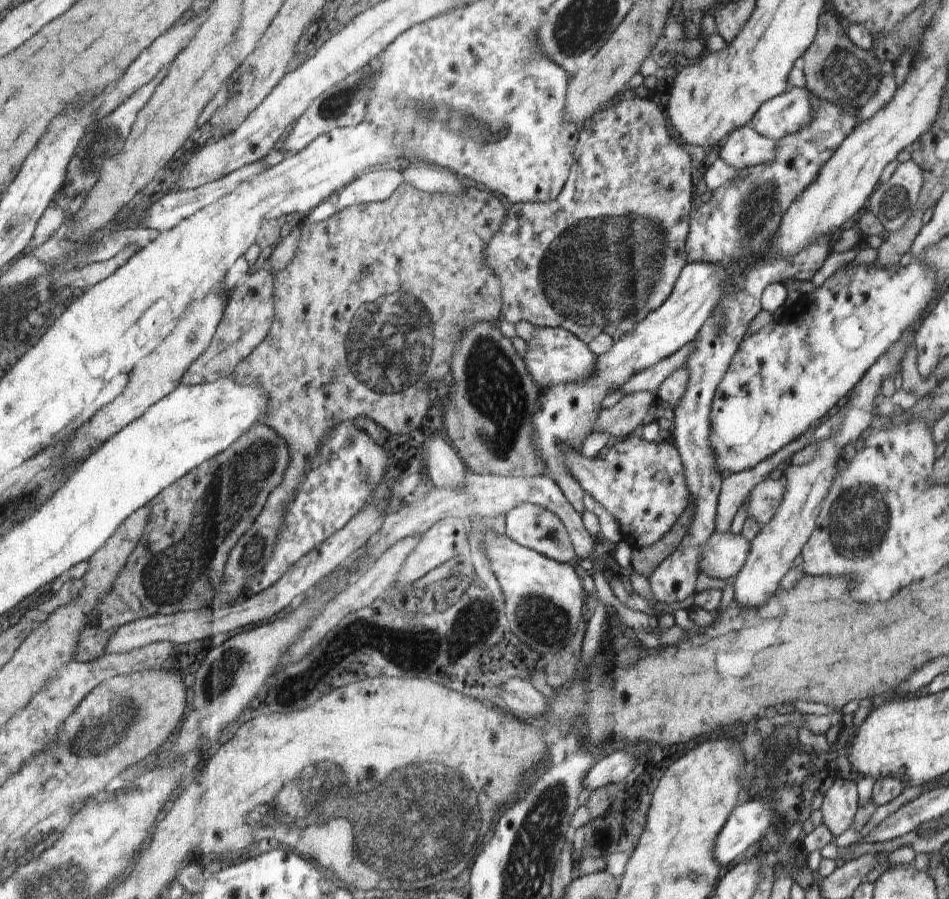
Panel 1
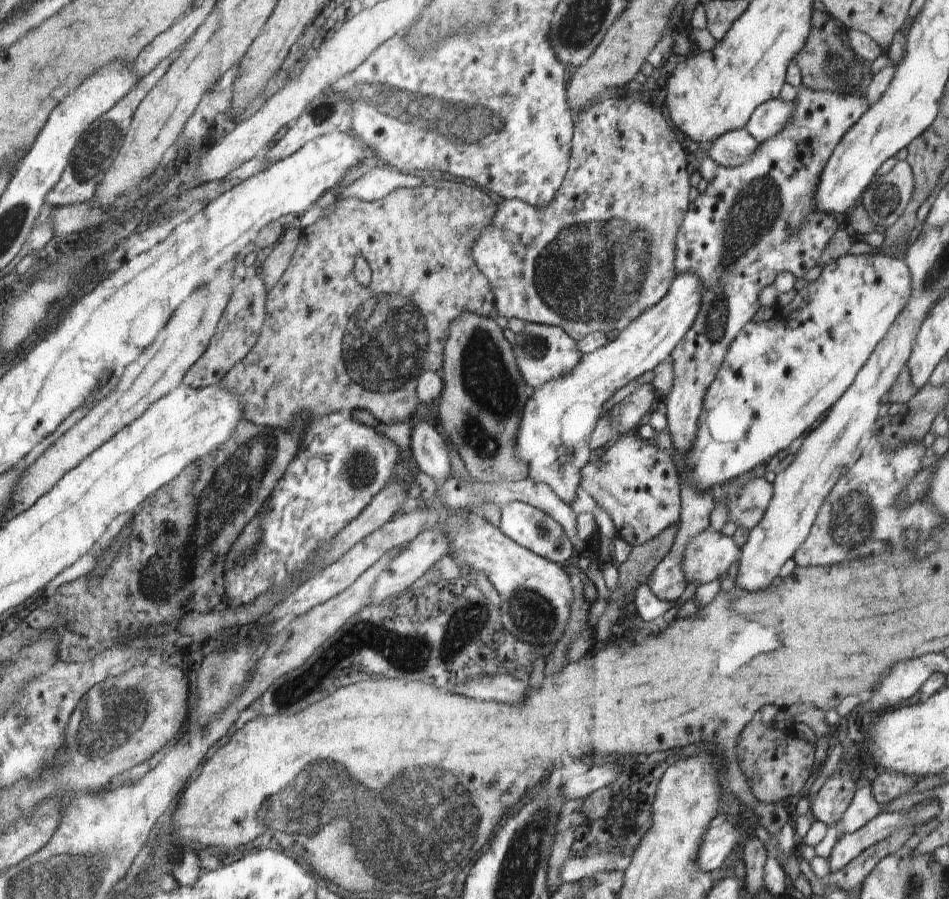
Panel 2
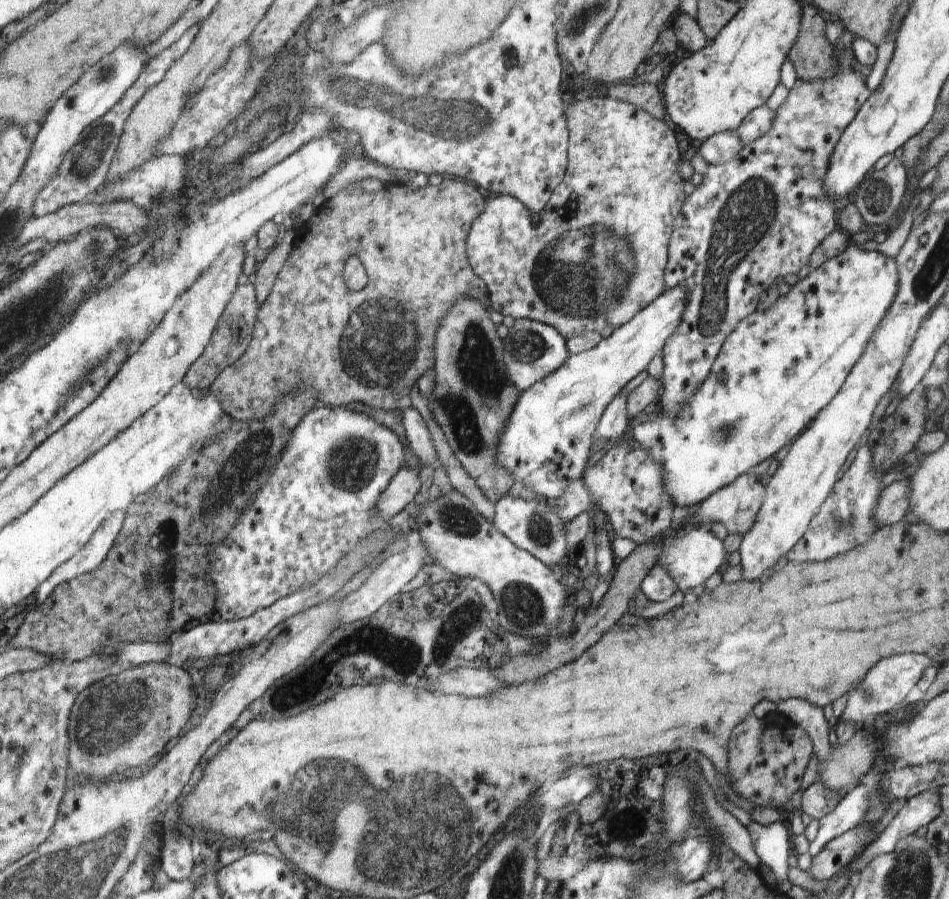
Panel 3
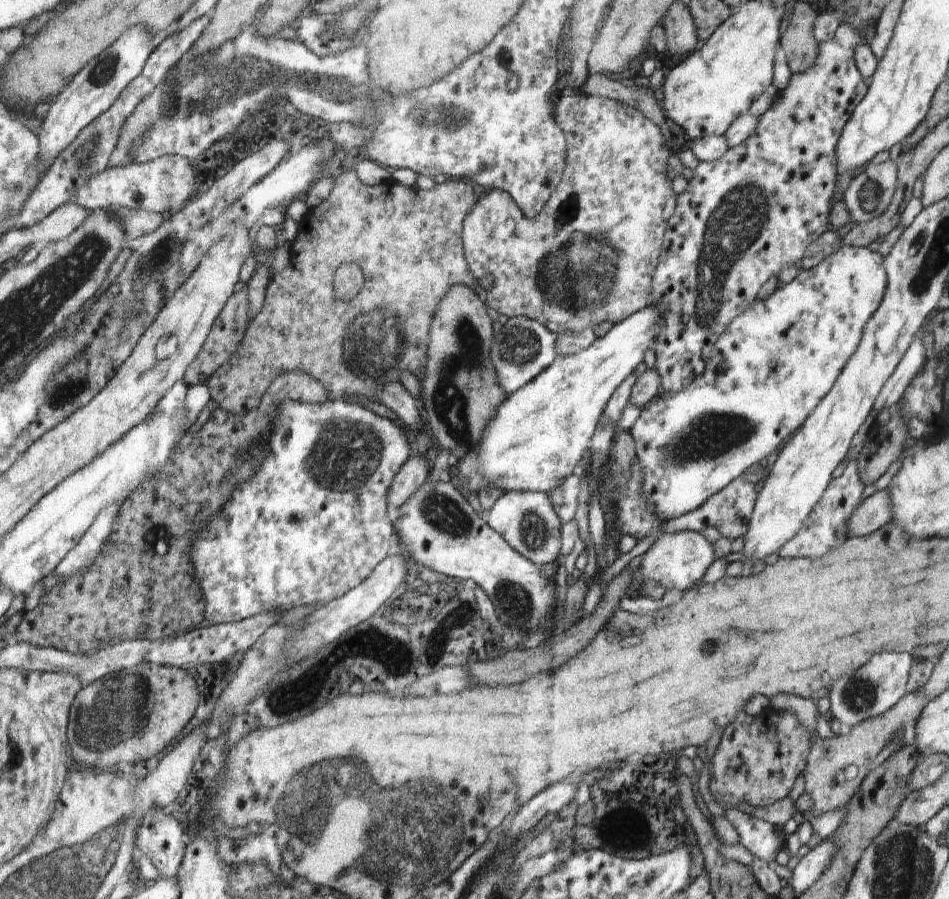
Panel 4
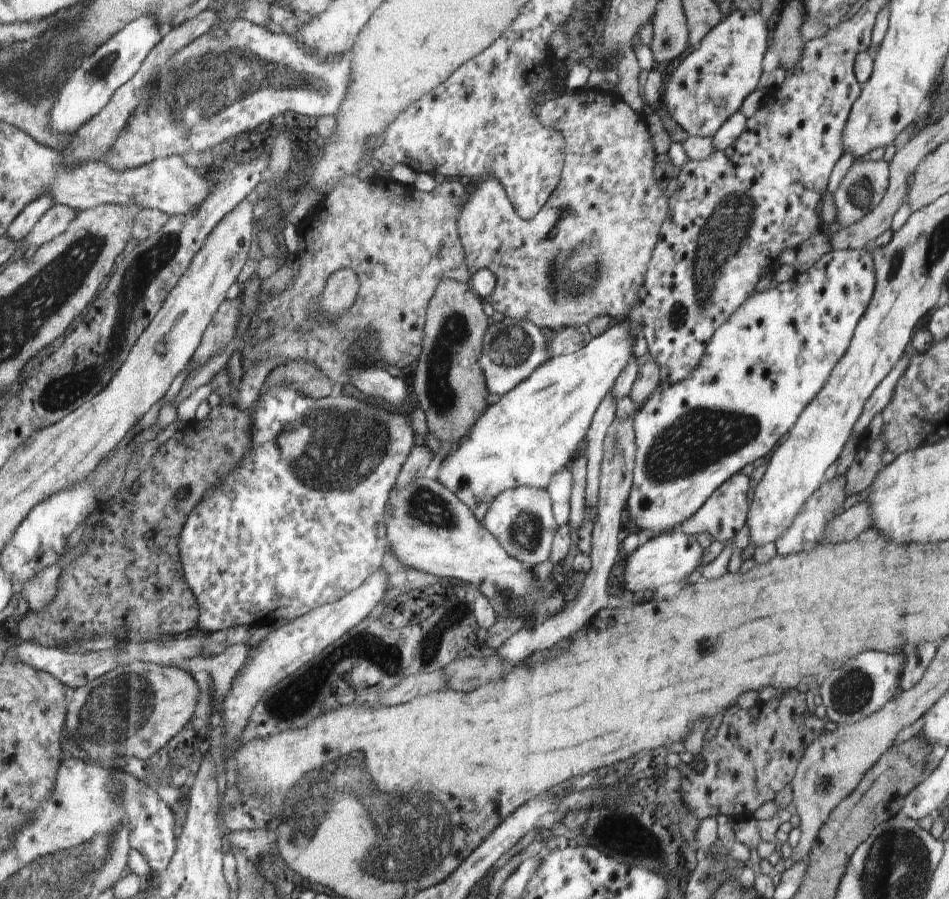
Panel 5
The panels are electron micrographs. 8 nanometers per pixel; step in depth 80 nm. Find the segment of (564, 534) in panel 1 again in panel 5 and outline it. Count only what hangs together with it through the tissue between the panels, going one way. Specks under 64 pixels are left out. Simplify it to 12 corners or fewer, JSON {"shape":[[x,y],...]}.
{"shape":[[545,488],[502,492],[481,521],[510,556],[546,561],[556,532]]}

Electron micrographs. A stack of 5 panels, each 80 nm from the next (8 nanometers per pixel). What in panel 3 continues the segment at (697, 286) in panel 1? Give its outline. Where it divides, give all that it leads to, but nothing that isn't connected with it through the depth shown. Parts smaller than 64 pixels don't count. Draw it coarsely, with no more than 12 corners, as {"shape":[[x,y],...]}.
{"shape":[[664,292],[521,391],[497,464],[546,500],[681,323]]}

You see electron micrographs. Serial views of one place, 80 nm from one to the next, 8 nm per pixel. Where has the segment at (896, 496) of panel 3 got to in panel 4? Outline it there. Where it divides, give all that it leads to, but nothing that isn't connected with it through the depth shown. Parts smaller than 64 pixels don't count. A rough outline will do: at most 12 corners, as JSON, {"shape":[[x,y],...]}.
{"shape":[[883,485],[846,519],[847,538],[863,537],[891,521]]}

